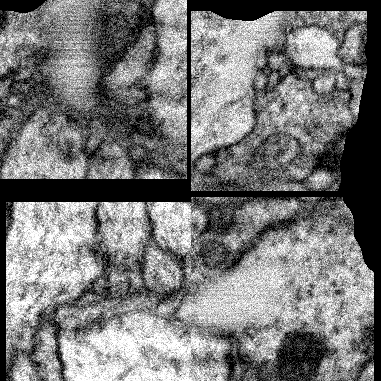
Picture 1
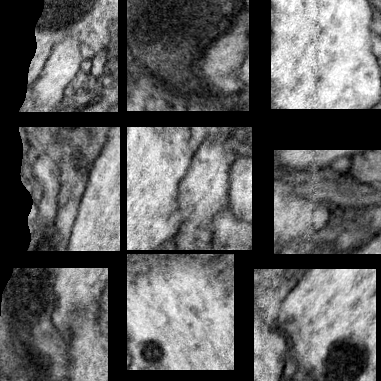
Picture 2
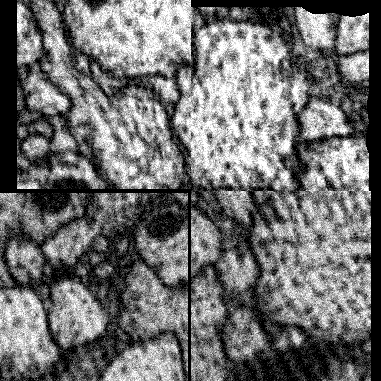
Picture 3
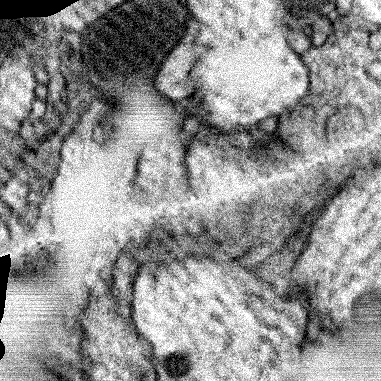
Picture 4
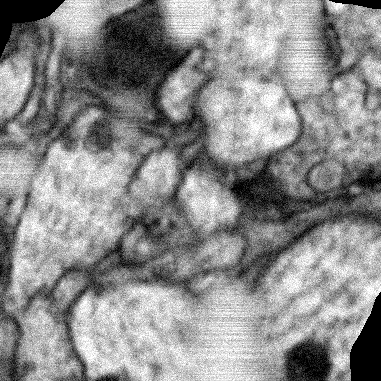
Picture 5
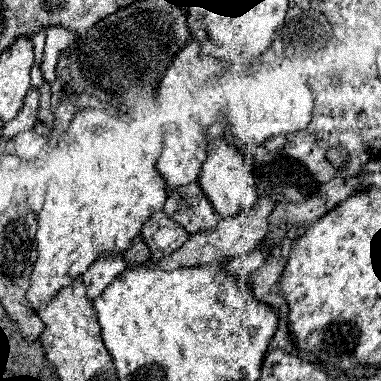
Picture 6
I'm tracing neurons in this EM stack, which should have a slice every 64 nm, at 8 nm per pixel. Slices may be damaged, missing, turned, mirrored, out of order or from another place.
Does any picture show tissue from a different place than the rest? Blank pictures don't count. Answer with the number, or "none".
3

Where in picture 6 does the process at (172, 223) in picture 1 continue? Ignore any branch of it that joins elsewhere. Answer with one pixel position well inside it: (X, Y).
(228, 181)

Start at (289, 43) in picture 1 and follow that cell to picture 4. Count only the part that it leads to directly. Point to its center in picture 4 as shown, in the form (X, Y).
(378, 4)

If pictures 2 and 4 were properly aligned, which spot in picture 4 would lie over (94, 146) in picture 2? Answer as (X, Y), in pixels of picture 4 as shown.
(52, 166)

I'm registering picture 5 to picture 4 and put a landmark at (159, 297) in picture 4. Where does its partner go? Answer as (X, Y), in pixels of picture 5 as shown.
(96, 323)

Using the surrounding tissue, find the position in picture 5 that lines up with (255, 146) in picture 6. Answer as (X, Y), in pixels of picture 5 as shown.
(238, 161)

